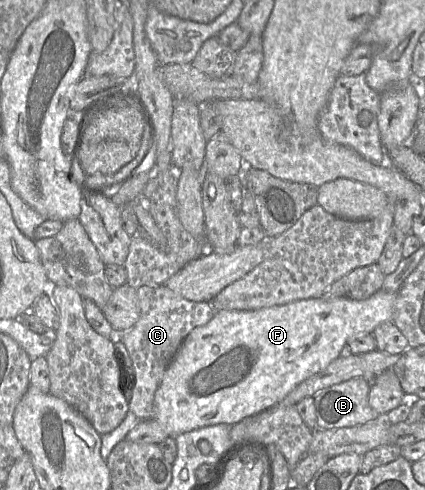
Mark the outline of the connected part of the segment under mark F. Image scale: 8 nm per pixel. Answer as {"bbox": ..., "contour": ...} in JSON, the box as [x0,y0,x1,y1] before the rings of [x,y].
{"bbox":[152,288,396,437],"contour":[[[381,288],[365,300],[310,298],[257,310],[217,311],[206,325],[193,329],[187,335],[173,360],[168,365],[155,393],[154,417],[152,420],[158,422],[169,433],[170,437],[176,437],[182,433],[205,426],[217,424],[233,425],[248,417],[271,409],[279,404],[301,382],[324,370],[332,361],[342,356],[347,350],[347,342],[351,337],[358,334],[372,334],[379,324],[393,321],[395,300],[396,293],[391,293]]]}

